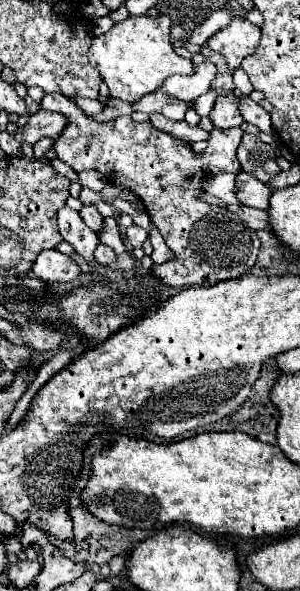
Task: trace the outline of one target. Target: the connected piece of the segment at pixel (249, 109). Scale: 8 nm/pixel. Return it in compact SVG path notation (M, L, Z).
M243 95L243 97L239 99L239 113L241 113L243 121L247 121L247 123L259 127L263 133L273 133L269 113L267 113L259 103L255 103L253 99L249 99L249 97Z

